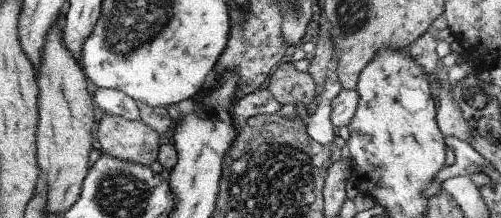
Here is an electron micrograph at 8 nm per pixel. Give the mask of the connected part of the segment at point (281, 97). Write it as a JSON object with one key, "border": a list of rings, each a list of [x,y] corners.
{"border":[[[292,61],[280,64],[269,78],[267,90],[282,104],[305,104],[313,109],[316,101],[316,84],[307,72],[296,70]]]}

